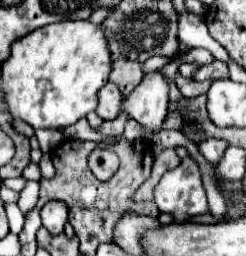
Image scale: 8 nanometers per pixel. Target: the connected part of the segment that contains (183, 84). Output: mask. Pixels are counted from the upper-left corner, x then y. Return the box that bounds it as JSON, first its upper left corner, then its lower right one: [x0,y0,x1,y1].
[175,72,213,98]

